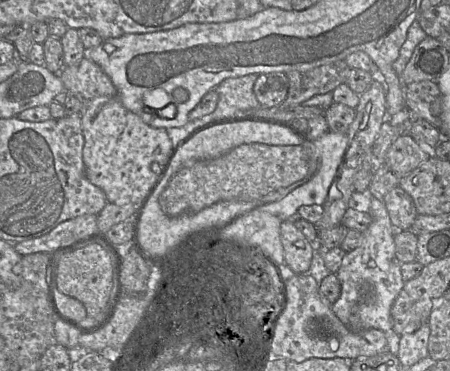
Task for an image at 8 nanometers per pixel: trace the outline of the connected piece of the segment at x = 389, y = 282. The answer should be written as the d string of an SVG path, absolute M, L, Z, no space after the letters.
M366 197L367 212L372 222L362 233L361 243L350 252L346 252L338 271L335 273L340 285L339 298L331 305L337 318L352 332L378 329L382 332L392 329L390 310L403 288L401 263L396 257L394 230L383 200Z

